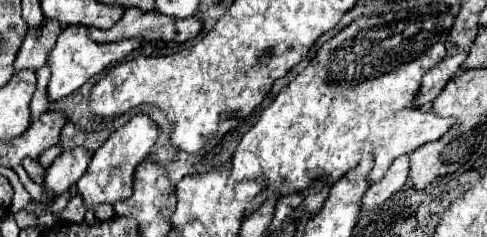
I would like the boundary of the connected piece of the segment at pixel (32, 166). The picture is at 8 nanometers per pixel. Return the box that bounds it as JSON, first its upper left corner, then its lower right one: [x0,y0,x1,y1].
[22,158,46,184]

